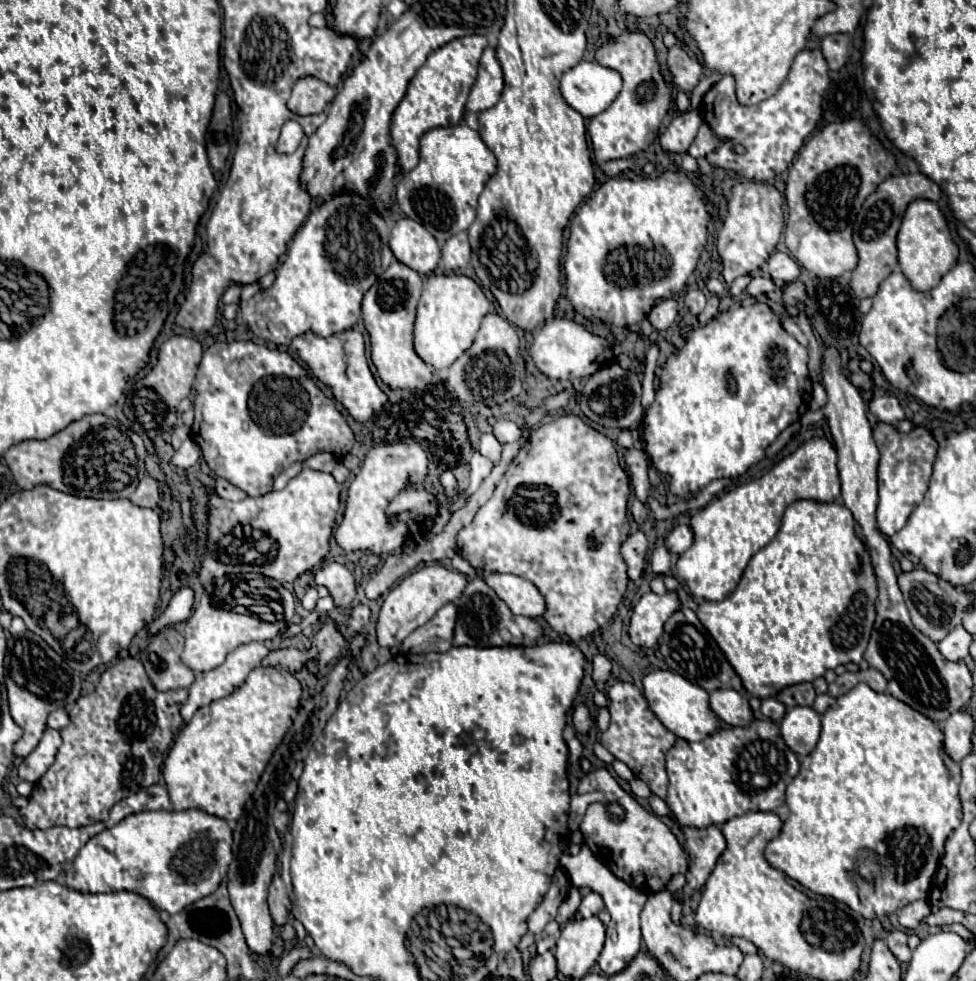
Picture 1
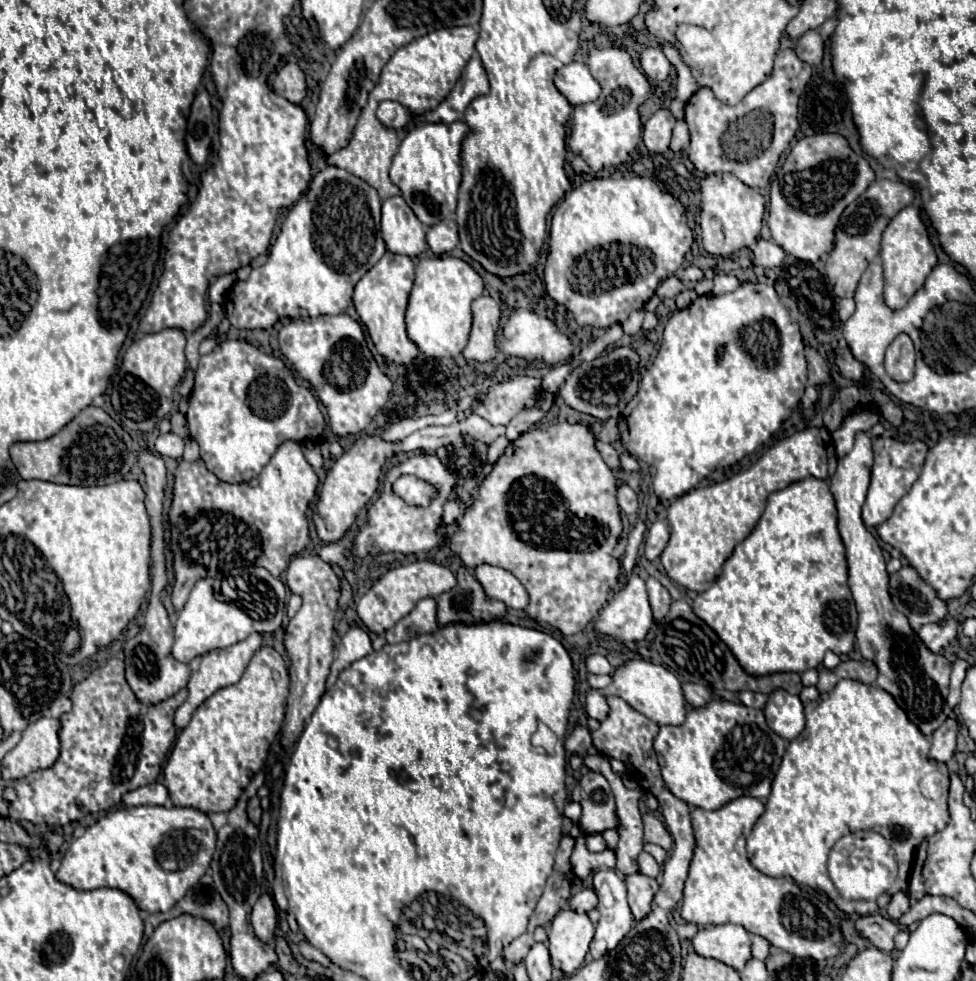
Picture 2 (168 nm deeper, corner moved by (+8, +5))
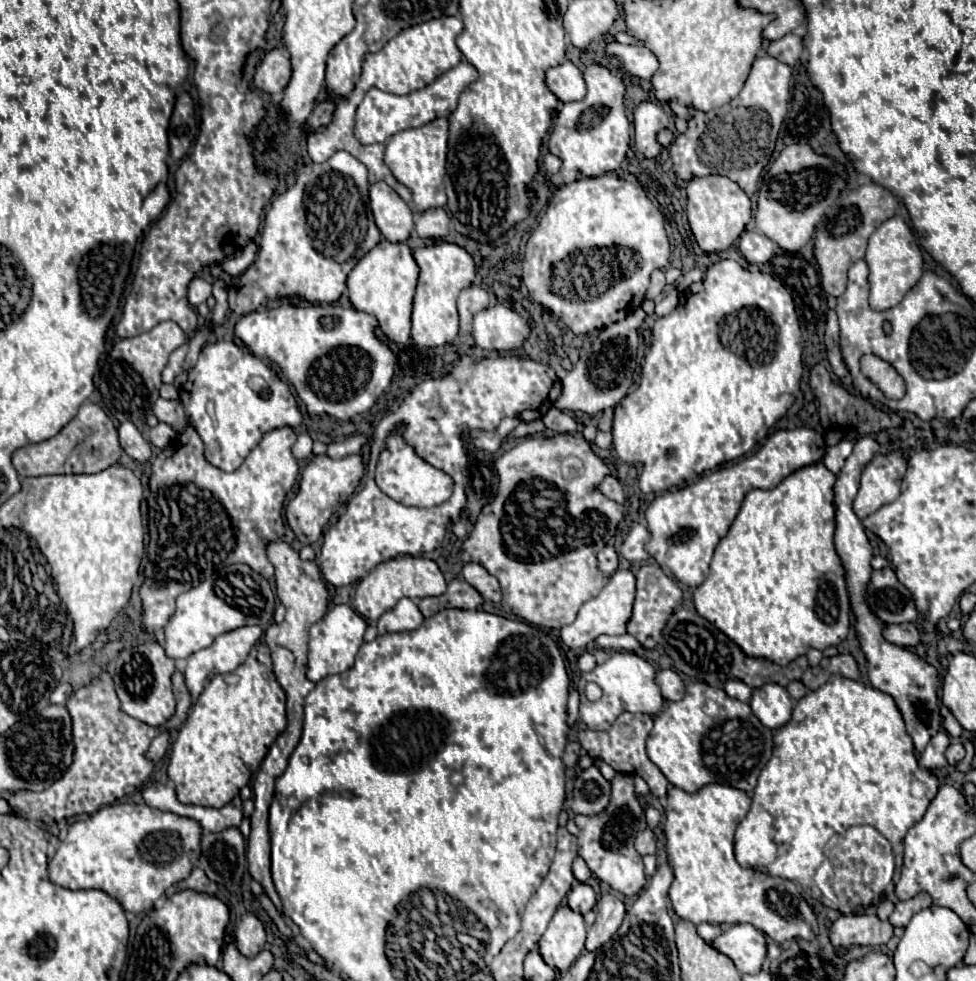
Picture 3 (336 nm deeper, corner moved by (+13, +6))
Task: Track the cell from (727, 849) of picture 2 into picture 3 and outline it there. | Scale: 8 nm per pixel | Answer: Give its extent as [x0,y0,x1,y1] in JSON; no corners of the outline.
[663,783,817,943]

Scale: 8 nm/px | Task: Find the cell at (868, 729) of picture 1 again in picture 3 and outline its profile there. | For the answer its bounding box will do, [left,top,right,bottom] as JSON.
[735,675,939,907]

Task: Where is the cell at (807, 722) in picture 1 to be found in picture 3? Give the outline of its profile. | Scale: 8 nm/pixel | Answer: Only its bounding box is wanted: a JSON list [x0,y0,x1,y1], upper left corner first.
[749,683,793,729]

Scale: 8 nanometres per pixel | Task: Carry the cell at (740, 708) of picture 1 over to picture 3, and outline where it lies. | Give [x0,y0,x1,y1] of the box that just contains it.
[655,669,683,701]

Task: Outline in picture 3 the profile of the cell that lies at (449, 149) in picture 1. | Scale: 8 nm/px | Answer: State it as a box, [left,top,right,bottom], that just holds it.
[385,117,447,213]

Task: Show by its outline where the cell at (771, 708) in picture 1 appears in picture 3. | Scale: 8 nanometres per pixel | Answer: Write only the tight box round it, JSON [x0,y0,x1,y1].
[725,679,751,701]

